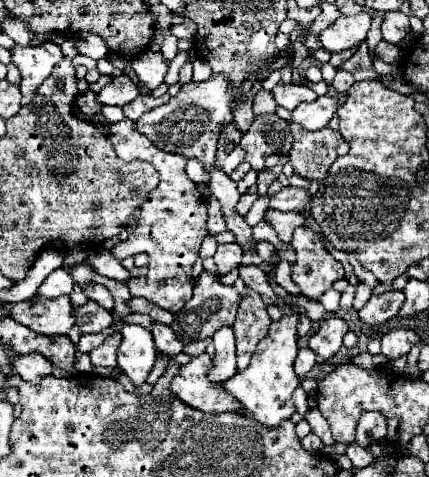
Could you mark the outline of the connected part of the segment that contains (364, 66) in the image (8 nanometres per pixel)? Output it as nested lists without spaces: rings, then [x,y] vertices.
[[[363,42],[363,44],[357,48],[357,52],[355,52],[349,60],[345,60],[343,68],[349,70],[349,72],[355,76],[356,81],[362,81],[365,80],[365,78],[367,78],[367,80],[371,80],[371,78],[381,80],[377,74],[373,74],[371,64],[373,64],[373,62],[371,62],[369,52],[367,52],[367,42]]]

